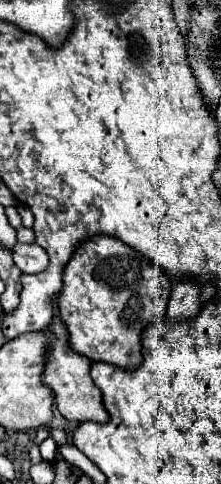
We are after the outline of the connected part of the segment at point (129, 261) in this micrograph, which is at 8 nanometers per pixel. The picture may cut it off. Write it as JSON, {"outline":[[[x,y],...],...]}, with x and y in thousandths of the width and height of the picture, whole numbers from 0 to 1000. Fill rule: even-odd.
{"outline":[[[421,486],[376,498],[348,519],[321,527],[321,539],[285,556],[285,597],[267,605],[267,655],[312,684],[321,721],[385,733],[412,746],[502,750],[520,758],[611,762],[647,746],[638,738],[638,688],[647,680],[710,663],[719,651],[747,655],[756,626],[774,610],[774,576],[756,564],[710,548],[683,543],[647,523],[557,506],[520,490],[484,486]]]}

